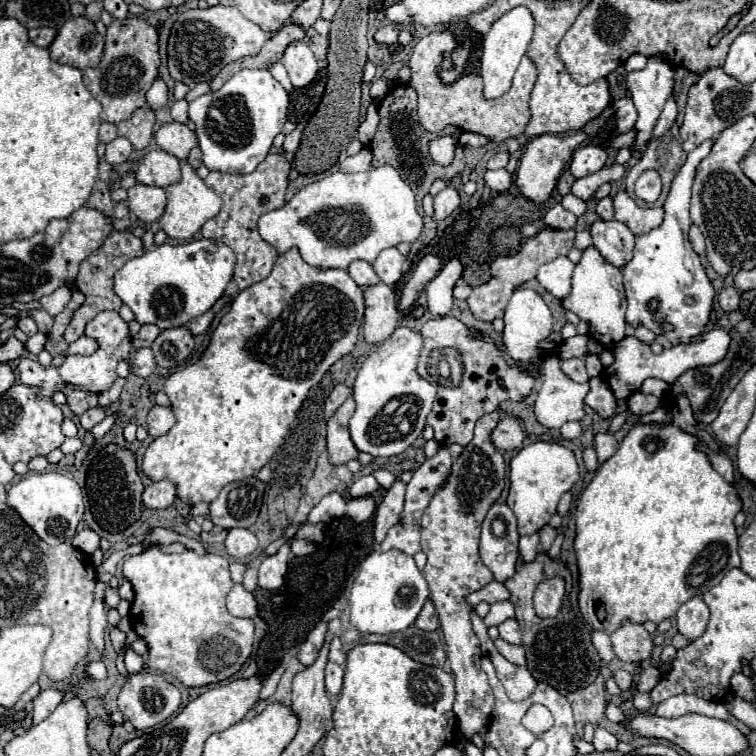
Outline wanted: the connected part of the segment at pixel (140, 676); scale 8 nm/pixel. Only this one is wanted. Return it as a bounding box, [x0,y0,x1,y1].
[117,670,181,730]

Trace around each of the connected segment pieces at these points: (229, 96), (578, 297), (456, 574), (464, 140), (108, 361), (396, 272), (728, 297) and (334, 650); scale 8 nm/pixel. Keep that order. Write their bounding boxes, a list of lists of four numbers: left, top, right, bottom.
[[189,68,289,174],[563,246,625,346],[421,410,507,738],[461,132,489,148],[59,312,131,392],[373,248,405,284],[719,288,739,312],[329,636,345,664]]

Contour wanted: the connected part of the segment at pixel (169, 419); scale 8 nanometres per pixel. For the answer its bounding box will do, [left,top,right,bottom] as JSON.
[147,406,175,438]

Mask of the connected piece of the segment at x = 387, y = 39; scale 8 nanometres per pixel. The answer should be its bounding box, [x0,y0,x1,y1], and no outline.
[375,24,399,44]

